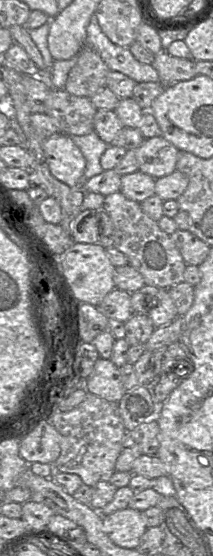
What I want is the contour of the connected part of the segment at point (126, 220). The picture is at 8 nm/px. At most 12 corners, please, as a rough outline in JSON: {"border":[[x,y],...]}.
{"border":[[119,191],[102,208],[114,247],[145,285],[170,289],[186,263],[171,235]]}

